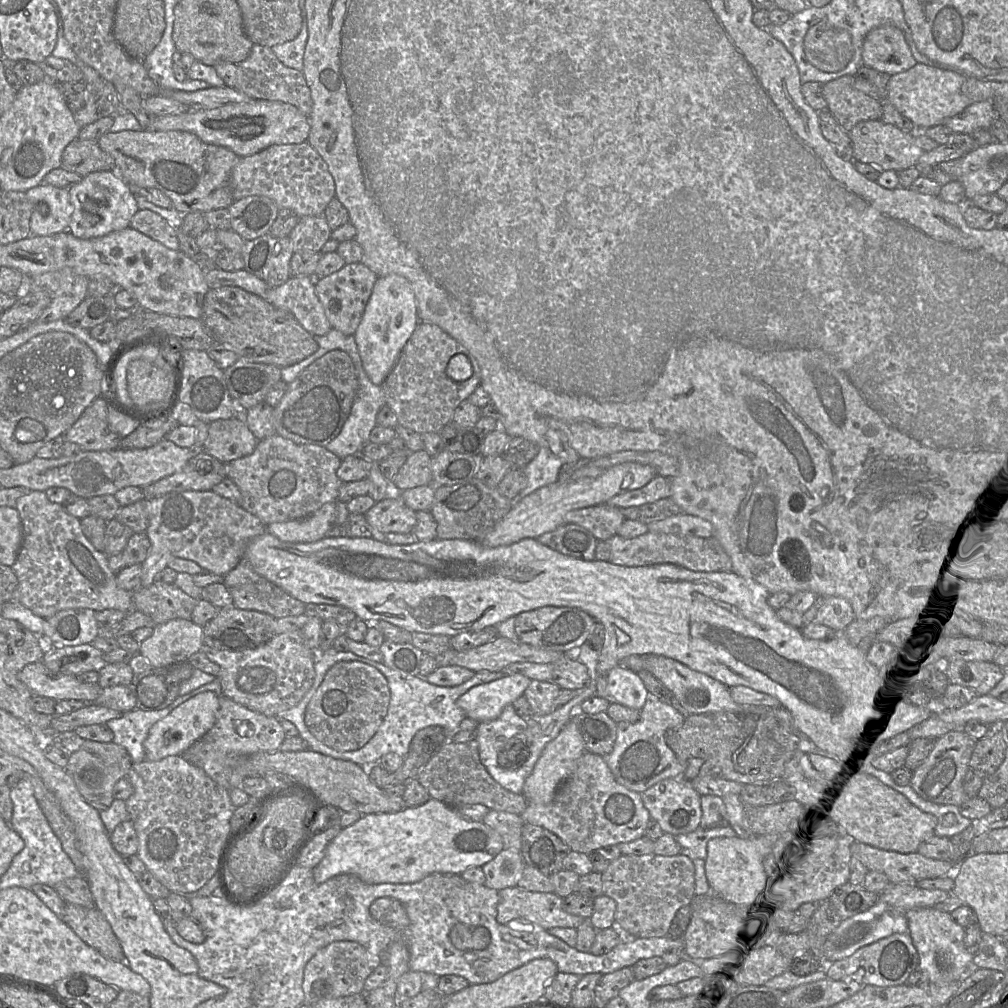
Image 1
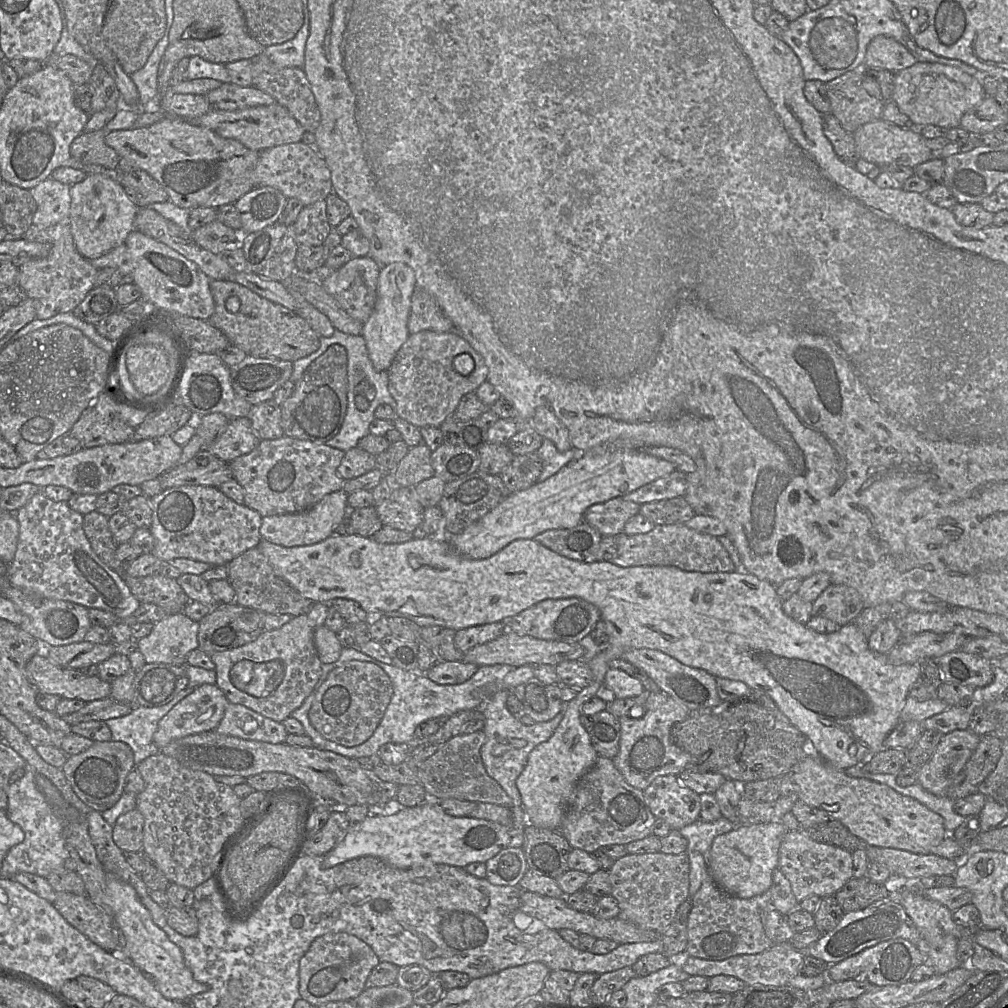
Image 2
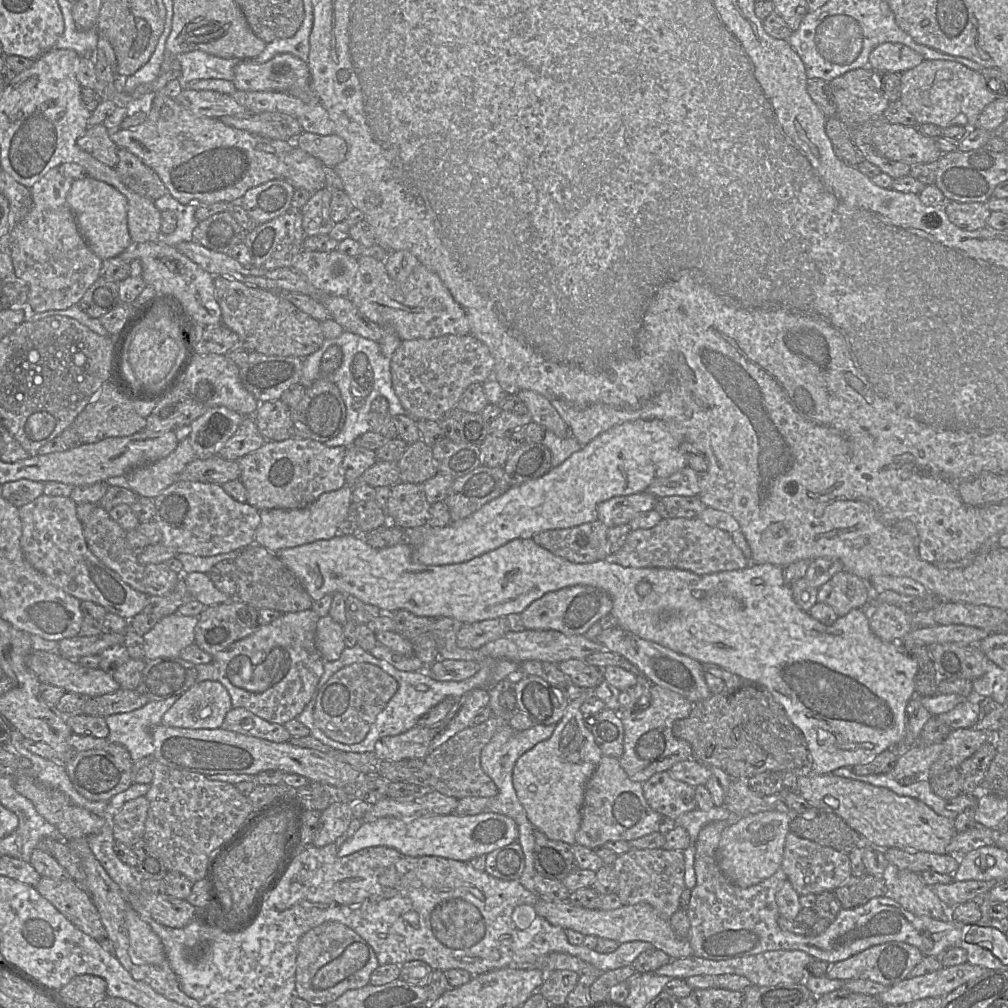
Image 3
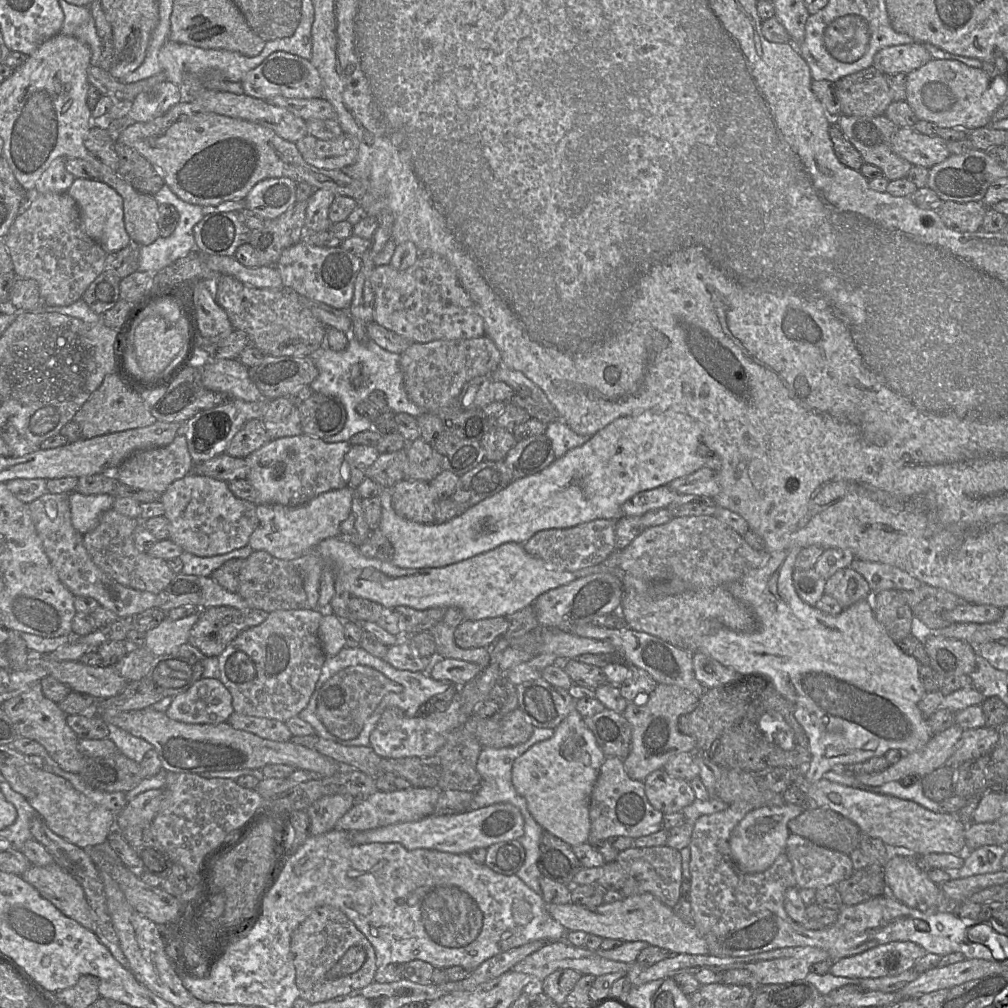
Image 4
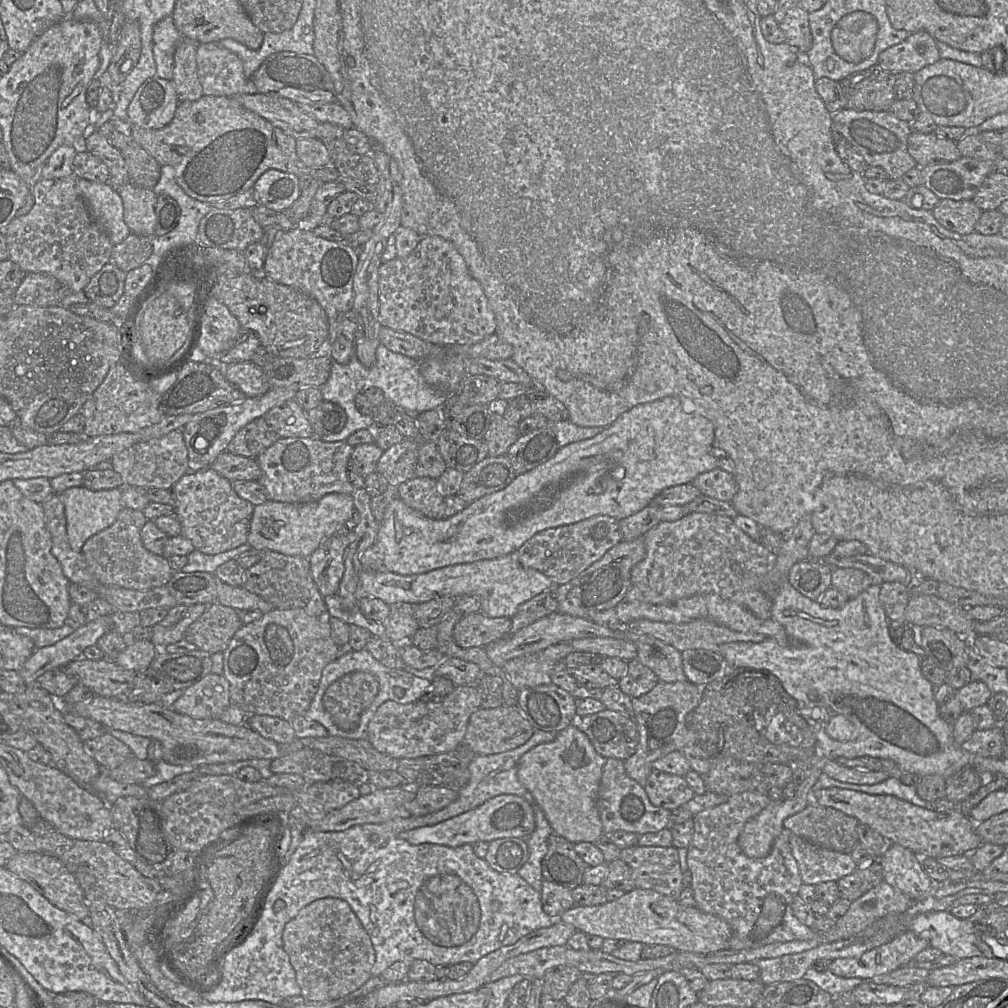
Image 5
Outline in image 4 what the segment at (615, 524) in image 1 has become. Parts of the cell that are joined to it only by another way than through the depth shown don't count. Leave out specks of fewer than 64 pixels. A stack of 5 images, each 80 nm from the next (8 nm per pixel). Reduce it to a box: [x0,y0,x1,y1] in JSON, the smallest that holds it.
[623,486,679,516]

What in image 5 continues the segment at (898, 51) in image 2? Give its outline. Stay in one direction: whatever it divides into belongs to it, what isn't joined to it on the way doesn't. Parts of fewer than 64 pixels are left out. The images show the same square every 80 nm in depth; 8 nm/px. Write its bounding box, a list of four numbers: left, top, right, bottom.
[877,31,939,74]

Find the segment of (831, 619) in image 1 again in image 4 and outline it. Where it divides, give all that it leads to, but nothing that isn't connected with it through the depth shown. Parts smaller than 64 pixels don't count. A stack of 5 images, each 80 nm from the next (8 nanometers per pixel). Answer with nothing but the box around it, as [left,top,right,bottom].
[824,567,872,609]

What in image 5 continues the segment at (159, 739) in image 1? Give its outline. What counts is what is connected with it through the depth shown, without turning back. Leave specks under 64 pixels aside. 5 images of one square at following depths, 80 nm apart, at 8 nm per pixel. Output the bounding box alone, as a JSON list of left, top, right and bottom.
[172,673,230,719]

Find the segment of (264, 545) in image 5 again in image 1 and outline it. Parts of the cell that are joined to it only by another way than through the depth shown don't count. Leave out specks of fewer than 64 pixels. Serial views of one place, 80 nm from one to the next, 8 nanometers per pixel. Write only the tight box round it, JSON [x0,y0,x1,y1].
[266,502,336,543]

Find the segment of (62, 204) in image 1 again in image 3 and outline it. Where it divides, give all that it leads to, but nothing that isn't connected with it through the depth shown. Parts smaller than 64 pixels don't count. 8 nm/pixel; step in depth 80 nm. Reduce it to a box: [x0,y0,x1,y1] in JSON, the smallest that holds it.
[30,167,73,210]

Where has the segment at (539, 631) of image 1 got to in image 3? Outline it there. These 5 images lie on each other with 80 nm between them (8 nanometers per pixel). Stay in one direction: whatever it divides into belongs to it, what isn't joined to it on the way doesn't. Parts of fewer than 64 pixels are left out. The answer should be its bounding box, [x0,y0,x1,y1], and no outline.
[516,585,613,635]

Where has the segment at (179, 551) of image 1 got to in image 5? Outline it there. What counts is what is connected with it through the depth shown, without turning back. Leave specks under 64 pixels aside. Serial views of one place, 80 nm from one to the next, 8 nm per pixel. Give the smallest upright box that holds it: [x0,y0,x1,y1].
[170,467,254,555]

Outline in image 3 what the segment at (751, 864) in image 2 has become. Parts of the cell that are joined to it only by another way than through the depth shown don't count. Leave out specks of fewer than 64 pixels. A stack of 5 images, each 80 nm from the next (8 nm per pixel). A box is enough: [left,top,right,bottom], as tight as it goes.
[717,809,797,888]

